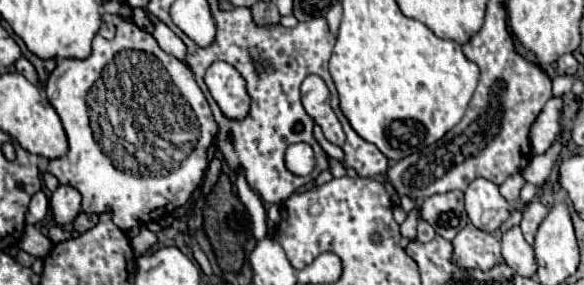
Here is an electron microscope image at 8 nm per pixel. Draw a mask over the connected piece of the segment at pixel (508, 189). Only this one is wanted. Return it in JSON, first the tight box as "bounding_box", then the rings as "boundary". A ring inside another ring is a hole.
{"bounding_box":[499,173,525,201],"boundary":[[[517,173],[517,175],[511,175],[503,185],[499,185],[499,191],[507,201],[515,201],[515,199],[519,199],[519,189],[523,187],[523,183],[525,183],[525,179]]]}

